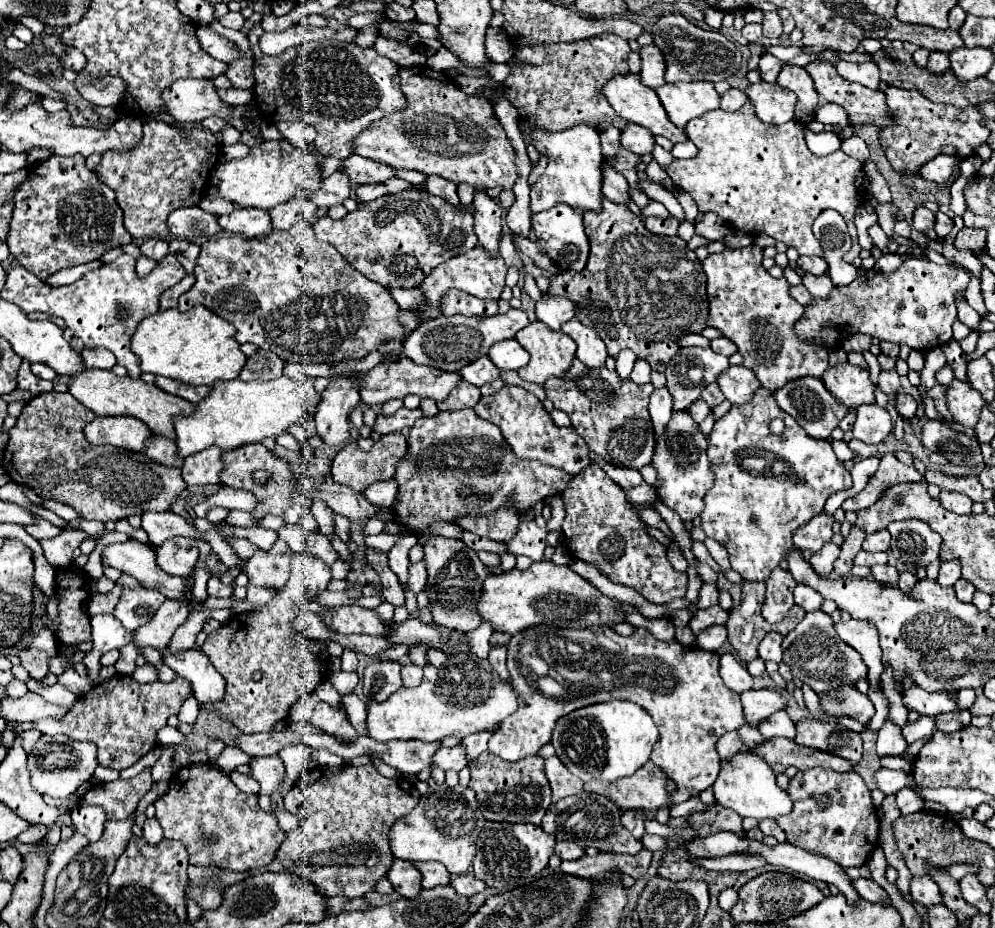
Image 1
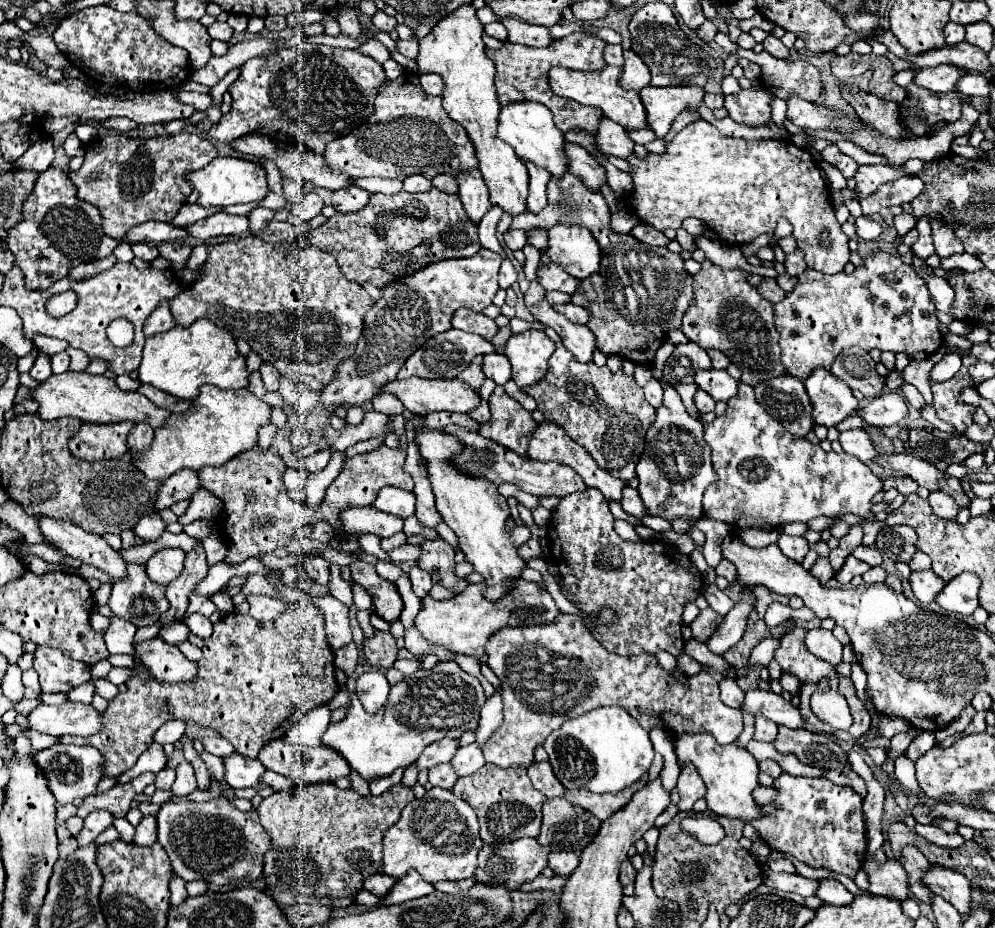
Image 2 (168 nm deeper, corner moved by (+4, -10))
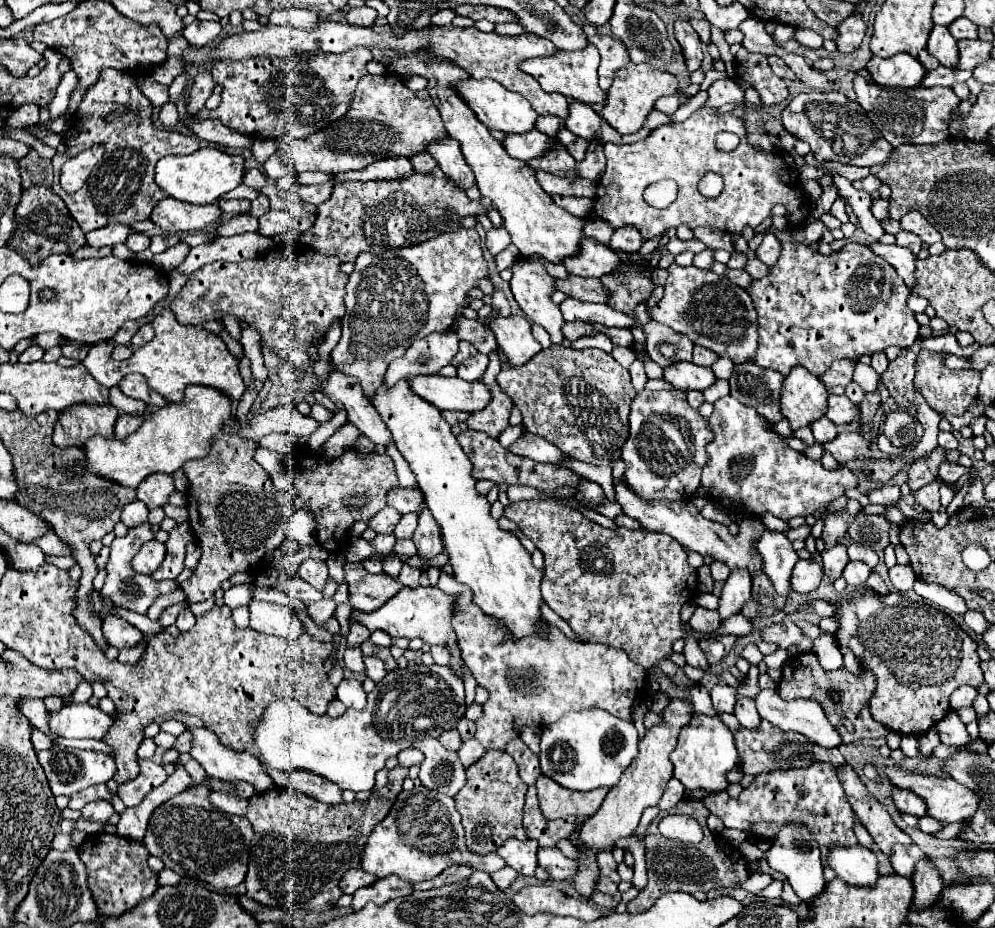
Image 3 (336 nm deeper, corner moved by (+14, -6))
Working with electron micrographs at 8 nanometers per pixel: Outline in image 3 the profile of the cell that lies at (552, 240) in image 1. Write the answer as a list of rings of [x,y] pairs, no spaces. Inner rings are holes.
[[[584,238],[578,256],[566,258],[564,266],[566,266],[568,274],[572,274],[572,276],[602,278],[602,276],[608,276],[608,274],[622,270],[622,260],[608,246],[598,244],[592,238]]]

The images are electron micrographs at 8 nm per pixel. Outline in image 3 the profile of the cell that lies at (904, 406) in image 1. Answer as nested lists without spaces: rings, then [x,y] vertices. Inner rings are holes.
[[[836,394],[828,396],[826,418],[832,420],[836,426],[844,426],[844,424],[852,422],[856,418],[856,414],[858,414],[858,408],[846,396],[836,396]]]

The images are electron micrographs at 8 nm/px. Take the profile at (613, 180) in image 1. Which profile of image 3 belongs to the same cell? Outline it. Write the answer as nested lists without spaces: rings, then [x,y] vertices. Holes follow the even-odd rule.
[[[534,128],[524,134],[506,134],[506,138],[502,140],[502,146],[512,158],[528,162],[532,158],[542,156],[546,150],[550,150],[552,144],[550,144],[550,136]]]

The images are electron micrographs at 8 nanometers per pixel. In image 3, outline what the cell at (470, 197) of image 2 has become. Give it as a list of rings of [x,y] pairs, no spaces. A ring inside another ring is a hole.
[[[442,138],[442,140],[434,140],[430,142],[428,152],[434,156],[434,160],[438,162],[438,166],[442,168],[442,172],[452,178],[460,188],[470,188],[474,184],[474,174],[470,170],[470,166],[466,164],[458,142],[454,138]]]

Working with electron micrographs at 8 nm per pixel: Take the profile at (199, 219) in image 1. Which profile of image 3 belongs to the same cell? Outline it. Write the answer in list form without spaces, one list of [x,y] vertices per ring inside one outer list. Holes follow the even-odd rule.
[[[110,224],[106,228],[86,232],[86,246],[114,246],[118,242],[124,242],[130,234],[132,234],[130,226]]]

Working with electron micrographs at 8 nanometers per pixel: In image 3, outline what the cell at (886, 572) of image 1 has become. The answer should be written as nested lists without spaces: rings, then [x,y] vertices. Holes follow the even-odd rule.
[[[848,562],[842,576],[850,588],[862,588],[866,578],[870,576],[870,572],[872,572],[872,568],[862,562]]]

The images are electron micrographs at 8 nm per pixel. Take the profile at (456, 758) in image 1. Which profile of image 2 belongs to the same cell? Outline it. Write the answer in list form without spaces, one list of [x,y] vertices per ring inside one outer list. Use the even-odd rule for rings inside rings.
[[[468,744],[468,746],[460,746],[456,756],[452,758],[452,768],[456,768],[458,776],[470,776],[474,774],[478,768],[484,766],[484,756],[482,750],[476,744]]]

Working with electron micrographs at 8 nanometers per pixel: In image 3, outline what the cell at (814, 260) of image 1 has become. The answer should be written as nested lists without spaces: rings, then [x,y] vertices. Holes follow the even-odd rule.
[[[766,234],[762,244],[756,248],[756,258],[762,260],[766,266],[772,266],[780,256],[780,246],[782,242],[774,234]]]

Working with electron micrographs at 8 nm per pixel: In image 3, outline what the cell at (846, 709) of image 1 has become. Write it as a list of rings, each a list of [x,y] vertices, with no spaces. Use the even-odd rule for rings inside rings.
[[[802,652],[802,654],[790,656],[784,662],[782,680],[780,680],[776,690],[782,696],[782,700],[814,698],[816,702],[820,702],[822,708],[824,708],[826,718],[840,732],[844,742],[850,744],[850,742],[858,742],[858,740],[864,740],[864,738],[886,737],[890,731],[870,716],[868,702],[870,702],[870,696],[874,694],[874,684],[876,684],[874,674],[870,674],[870,668],[866,668],[862,664],[860,664],[860,674],[852,674],[846,668],[834,670],[834,672],[826,672],[820,666],[820,662],[818,662],[814,652]],[[844,720],[848,720],[852,726],[846,728]]]

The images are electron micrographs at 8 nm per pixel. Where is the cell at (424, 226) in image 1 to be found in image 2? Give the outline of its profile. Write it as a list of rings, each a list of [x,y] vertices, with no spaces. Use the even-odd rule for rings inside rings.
[[[438,188],[426,194],[372,194],[362,210],[328,218],[324,226],[310,230],[308,240],[312,246],[332,254],[348,280],[356,284],[370,282],[380,290],[428,264],[474,256],[482,248],[478,228],[468,220],[460,198]]]

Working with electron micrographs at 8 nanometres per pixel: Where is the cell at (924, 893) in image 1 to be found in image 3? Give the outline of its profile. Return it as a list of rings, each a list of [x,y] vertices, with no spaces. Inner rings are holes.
[[[830,844],[830,856],[826,856],[826,864],[836,872],[838,878],[852,886],[872,886],[878,880],[876,856],[862,844]]]

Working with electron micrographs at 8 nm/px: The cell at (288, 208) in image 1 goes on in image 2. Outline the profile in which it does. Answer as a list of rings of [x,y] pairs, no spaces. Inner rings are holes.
[[[264,206],[254,208],[254,210],[248,214],[248,218],[250,218],[250,232],[252,232],[252,234],[260,234],[260,232],[264,232],[266,226],[274,220],[274,214],[276,214],[274,210],[264,208]]]

